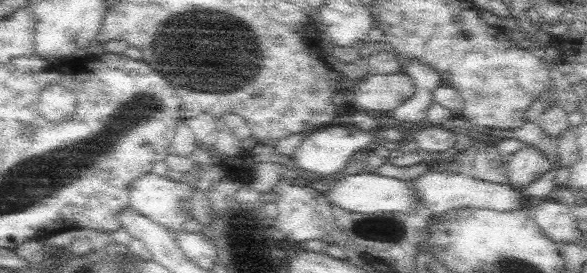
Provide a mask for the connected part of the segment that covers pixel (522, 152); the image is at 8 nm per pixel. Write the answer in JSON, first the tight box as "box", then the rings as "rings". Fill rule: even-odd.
{"box":[507,145,557,188],"rings":[[[527,145],[513,154],[507,165],[509,180],[513,182],[513,187],[519,188],[524,188],[538,180],[549,169],[557,167],[557,164],[553,164],[539,148]]]}

